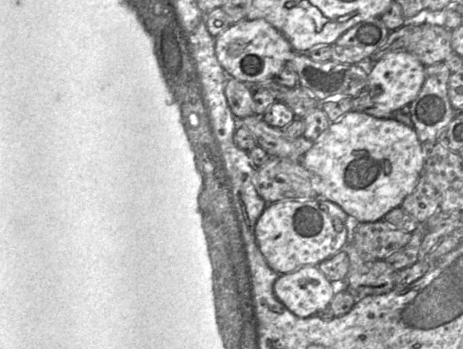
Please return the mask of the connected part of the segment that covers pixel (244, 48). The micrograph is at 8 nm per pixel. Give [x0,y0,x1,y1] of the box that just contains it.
[215,19,293,85]

